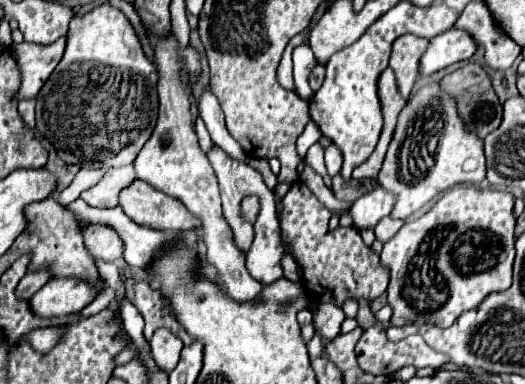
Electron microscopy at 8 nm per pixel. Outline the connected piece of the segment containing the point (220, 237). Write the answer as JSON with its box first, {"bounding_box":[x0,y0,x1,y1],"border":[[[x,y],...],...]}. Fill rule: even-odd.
{"bounding_box":[135,36,261,302],"border":[[[149,36],[155,56],[157,56],[157,70],[159,70],[159,120],[153,134],[153,140],[149,140],[139,156],[135,158],[135,174],[137,178],[149,182],[153,188],[179,198],[185,208],[201,220],[201,238],[207,246],[207,262],[217,268],[217,276],[221,286],[227,290],[229,296],[249,302],[261,292],[261,284],[253,280],[245,268],[245,252],[241,252],[233,240],[233,230],[227,224],[227,220],[221,214],[221,196],[215,172],[205,156],[205,152],[197,144],[197,136],[191,124],[191,112],[189,112],[189,100],[183,92],[179,74],[181,74],[181,62],[179,62],[179,46],[175,36],[169,40],[157,40],[157,36]],[[159,136],[165,136],[167,144],[161,142]]]}

